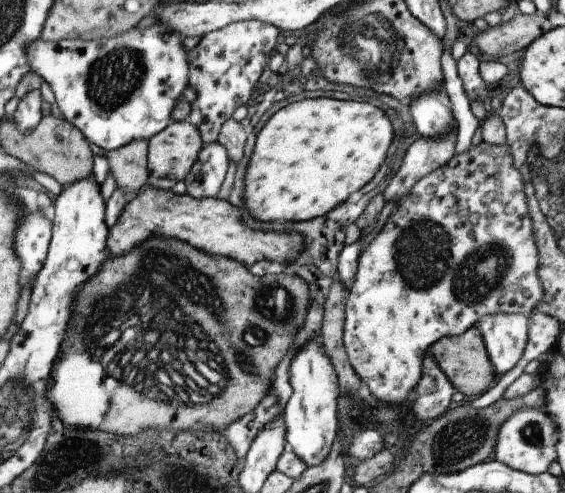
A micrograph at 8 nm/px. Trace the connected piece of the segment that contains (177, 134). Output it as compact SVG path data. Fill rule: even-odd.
M188 120L170 122L166 130L162 130L149 141L149 185L163 190L172 189L176 185L176 181L186 179L204 147L205 143L200 130L193 123ZM166 177L174 178L169 180L165 179Z

